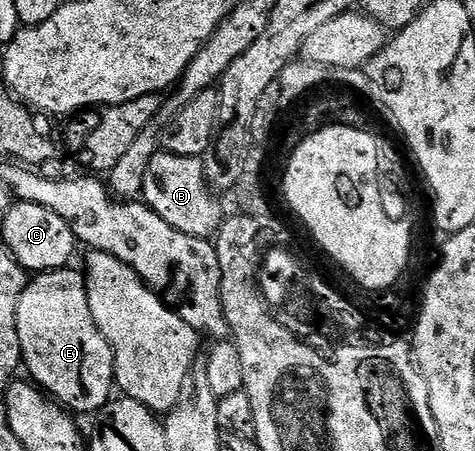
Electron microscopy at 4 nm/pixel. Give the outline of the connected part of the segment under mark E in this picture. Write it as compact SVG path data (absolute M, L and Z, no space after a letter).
M72 268L52 269L48 273L35 274L29 280L26 291L22 291L22 299L18 299L18 343L23 368L28 368L27 376L45 394L51 395L73 414L92 415L113 400L116 368L110 343L102 335L102 331L98 331L94 315L90 315L90 299L84 286L85 274Z

